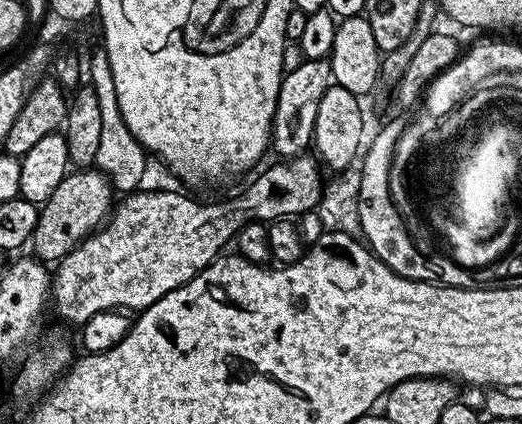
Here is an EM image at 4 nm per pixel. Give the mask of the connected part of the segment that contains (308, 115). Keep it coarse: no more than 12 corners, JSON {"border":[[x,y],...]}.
{"border":[[327,59],[284,74],[271,122],[276,156],[312,146],[317,108],[332,83]]}

